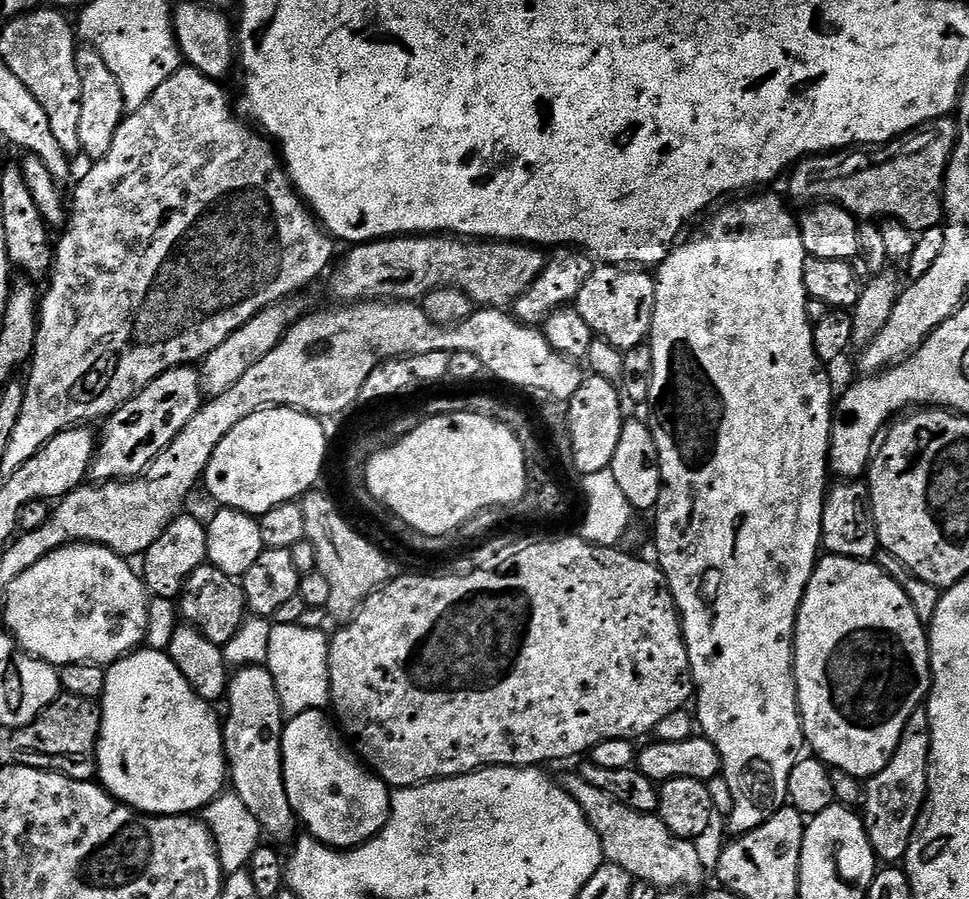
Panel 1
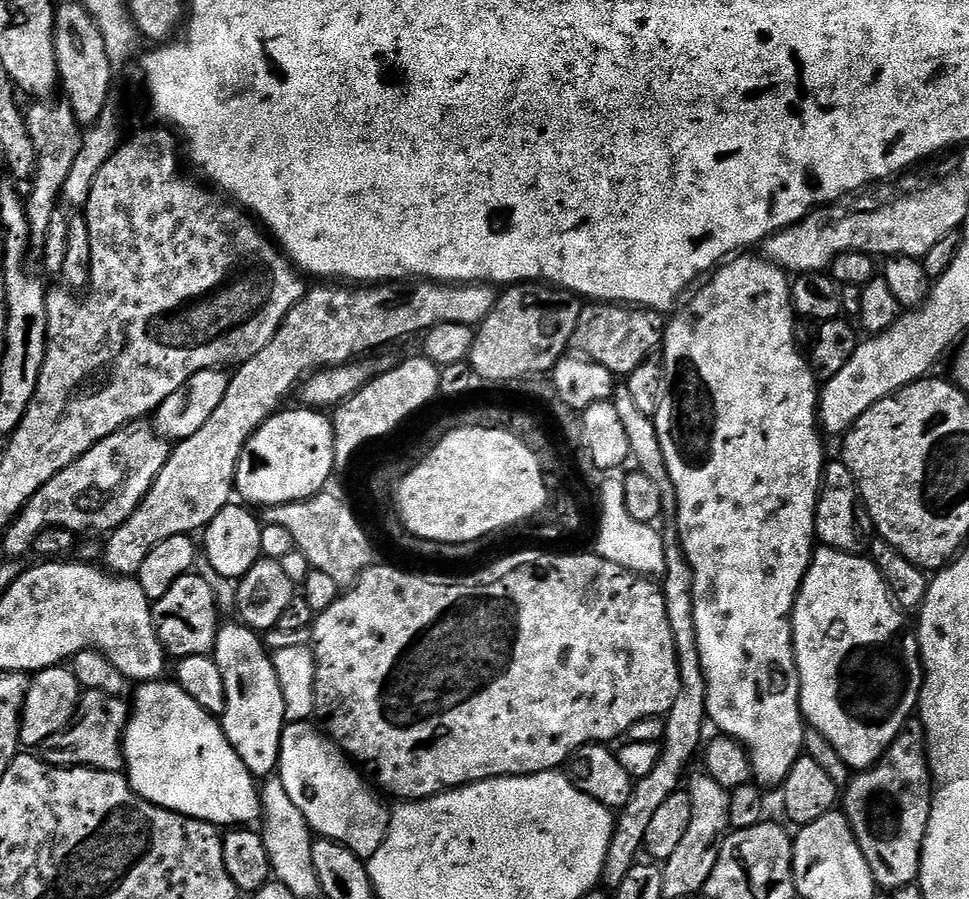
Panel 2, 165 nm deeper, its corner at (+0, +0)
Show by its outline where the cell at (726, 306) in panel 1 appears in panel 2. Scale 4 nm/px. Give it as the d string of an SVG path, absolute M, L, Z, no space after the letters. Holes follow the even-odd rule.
M740 254L719 265L708 278L712 280L705 279L695 289L696 297L684 309L681 307L671 317L673 320L667 321L662 341L664 381L660 391L660 405L654 419L658 442L662 442L662 454L666 454L666 470L670 470L670 482L676 491L674 531L692 571L694 626L706 684L708 720L716 723L720 727L717 729L723 735L731 736L739 744L743 744L752 763L752 780L761 789L767 790L766 788L779 789L783 785L794 762L804 752L806 721L800 710L800 675L796 669L796 651L792 648L792 608L796 604L796 595L800 593L804 575L812 561L814 545L817 543L816 503L820 497L820 481L824 478L826 457L824 444L820 441L822 432L818 427L818 381L808 365L805 353L795 340L798 317L792 307L789 273L759 255L752 255L756 254Z

